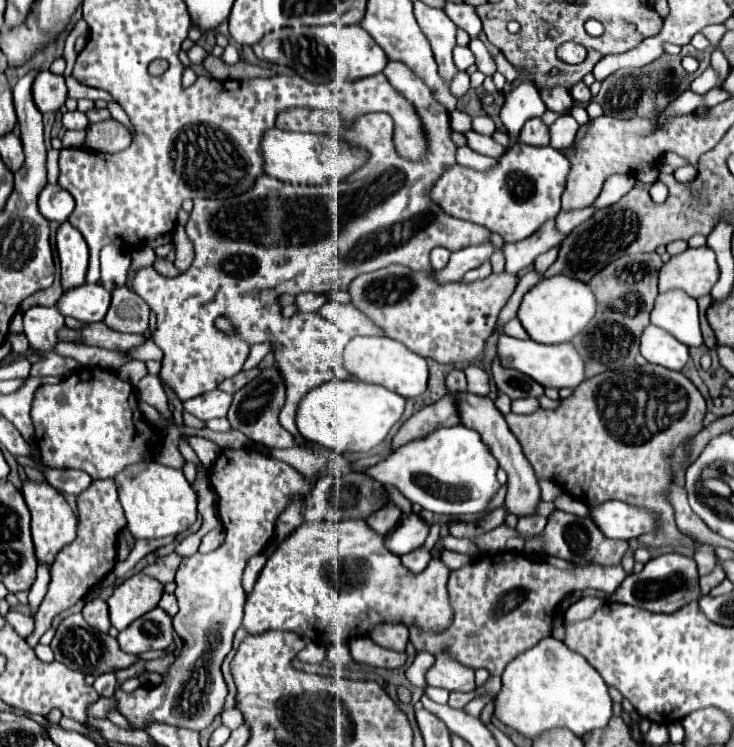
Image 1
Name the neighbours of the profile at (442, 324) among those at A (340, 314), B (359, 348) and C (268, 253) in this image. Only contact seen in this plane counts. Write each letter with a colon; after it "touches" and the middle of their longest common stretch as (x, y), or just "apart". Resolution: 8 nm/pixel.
A: touches (368, 317)
B: touches (405, 346)
C: touches (387, 266)

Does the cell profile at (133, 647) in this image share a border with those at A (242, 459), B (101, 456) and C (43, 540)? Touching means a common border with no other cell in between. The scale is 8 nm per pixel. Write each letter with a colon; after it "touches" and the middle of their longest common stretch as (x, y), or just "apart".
A: touches (174, 629)
B: apart
C: apart

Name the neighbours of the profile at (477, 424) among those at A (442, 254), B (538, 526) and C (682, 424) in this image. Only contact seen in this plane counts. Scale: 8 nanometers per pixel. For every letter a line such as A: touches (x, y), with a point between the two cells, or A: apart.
A: apart
B: touches (529, 515)
C: touches (525, 455)

